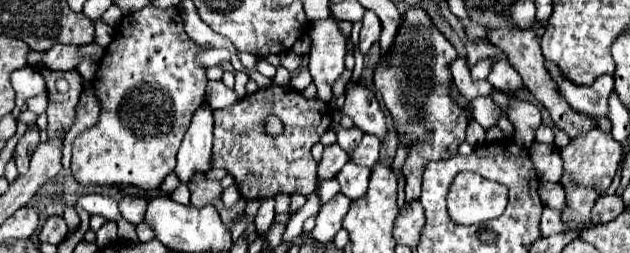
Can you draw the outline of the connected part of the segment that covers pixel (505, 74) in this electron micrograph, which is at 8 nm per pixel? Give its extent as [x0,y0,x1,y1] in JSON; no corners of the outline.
[486,60,522,94]

